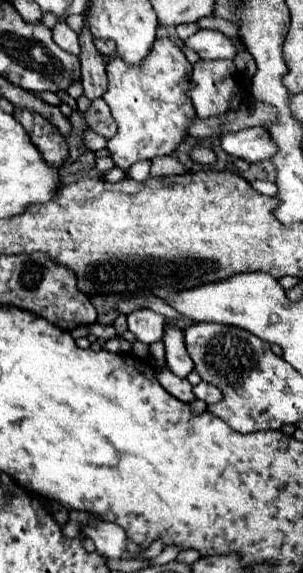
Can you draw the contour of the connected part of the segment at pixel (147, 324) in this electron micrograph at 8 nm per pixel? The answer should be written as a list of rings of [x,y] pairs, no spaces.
[[[138,309],[128,313],[128,329],[138,337],[138,341],[150,345],[160,341],[164,335],[164,317],[150,309]]]

